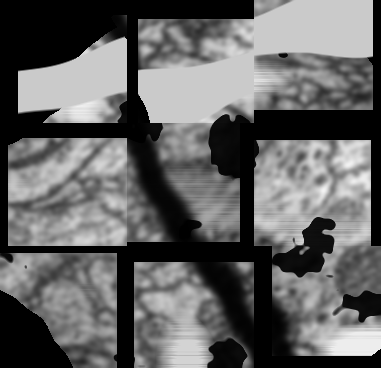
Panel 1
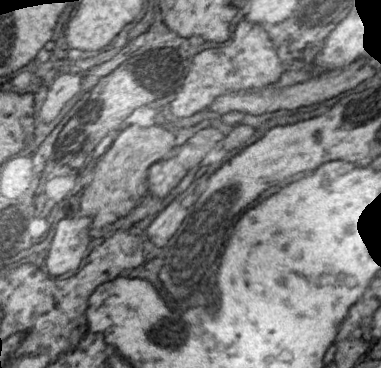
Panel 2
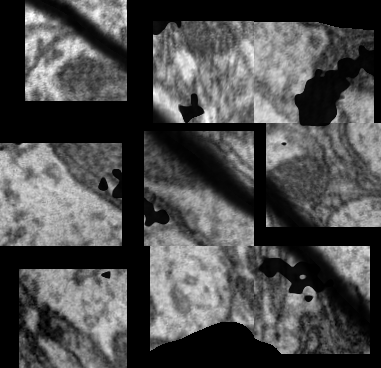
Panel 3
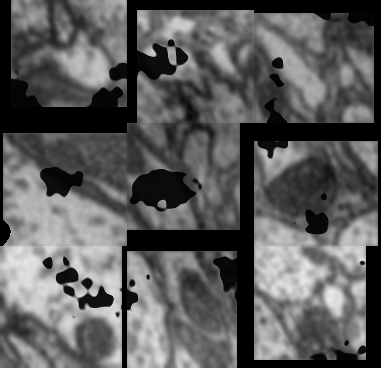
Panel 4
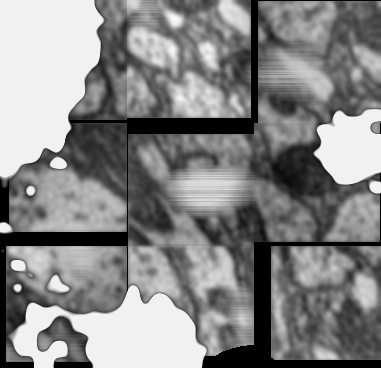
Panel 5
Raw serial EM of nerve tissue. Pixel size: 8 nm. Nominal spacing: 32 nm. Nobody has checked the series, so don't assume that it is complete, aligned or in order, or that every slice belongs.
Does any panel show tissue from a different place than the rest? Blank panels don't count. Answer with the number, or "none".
1

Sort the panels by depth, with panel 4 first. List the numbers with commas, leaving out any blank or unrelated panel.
4, 3, 5, 2

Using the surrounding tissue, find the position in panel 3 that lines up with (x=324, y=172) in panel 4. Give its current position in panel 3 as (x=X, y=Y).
(x=319, y=164)

